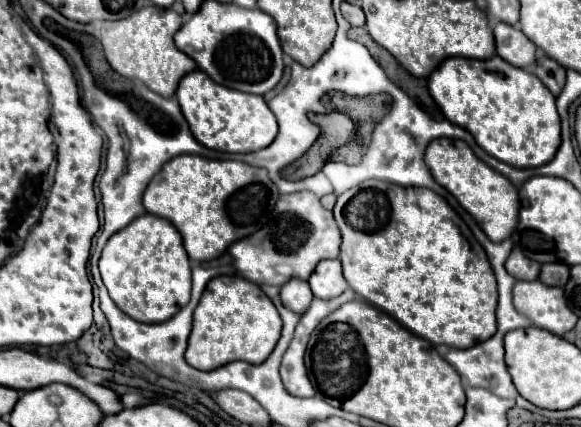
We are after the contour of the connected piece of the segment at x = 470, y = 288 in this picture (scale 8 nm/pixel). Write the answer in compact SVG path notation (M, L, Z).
M363 181L361 185L345 191L343 195L337 197L333 215L337 217L337 225L341 229L343 235L343 243L341 243L341 255L339 261L343 263L343 277L347 279L347 283L351 285L351 289L363 297L367 303L375 305L377 309L385 311L387 315L391 315L393 319L397 319L403 327L407 327L409 331L413 331L415 335L431 341L433 345L449 345L449 347L457 347L457 349L467 349L473 347L481 341L487 341L489 337L495 335L497 331L497 317L495 317L495 309L497 309L497 281L493 275L493 269L487 261L485 249L479 245L479 241L475 241L473 233L469 231L469 227L463 223L461 217L457 217L457 213L449 207L449 203L437 195L431 189L403 189L399 185L391 185L391 183L383 183L383 181Z

